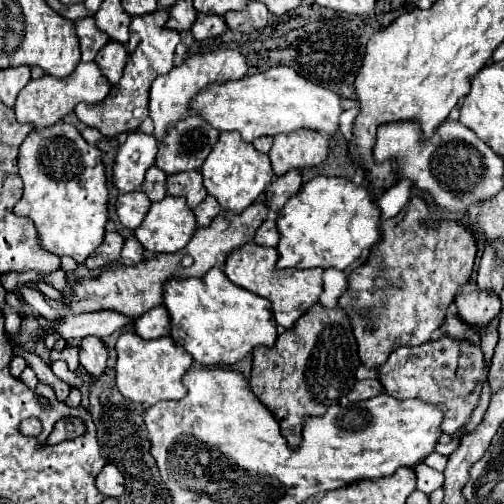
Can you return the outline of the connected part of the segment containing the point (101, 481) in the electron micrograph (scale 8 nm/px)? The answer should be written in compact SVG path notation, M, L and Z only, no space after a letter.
M107 463L97 475L97 489L105 497L121 497L125 493L125 477L113 463Z

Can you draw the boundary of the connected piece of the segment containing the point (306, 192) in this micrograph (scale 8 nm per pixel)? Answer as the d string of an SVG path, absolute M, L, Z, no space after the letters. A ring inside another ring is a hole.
M315 177L293 195L277 215L277 223L269 217L255 235L257 245L277 247L277 267L351 267L365 249L381 241L381 211L365 185L355 185L345 177ZM281 235L281 241L279 241ZM279 243L279 245L277 245Z

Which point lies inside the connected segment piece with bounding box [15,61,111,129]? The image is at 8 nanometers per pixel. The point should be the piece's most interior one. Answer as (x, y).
(42, 102)

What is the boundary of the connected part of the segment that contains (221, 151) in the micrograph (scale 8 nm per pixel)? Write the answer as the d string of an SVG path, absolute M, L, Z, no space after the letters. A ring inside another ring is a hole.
M221 133L217 145L205 159L201 173L203 173L203 185L209 195L213 195L223 211L233 211L233 213L243 213L251 203L257 201L261 193L269 187L273 181L273 169L271 161L265 153L269 153L273 145L273 137L259 137L257 141L245 143L239 133ZM261 151L261 153L259 153Z

